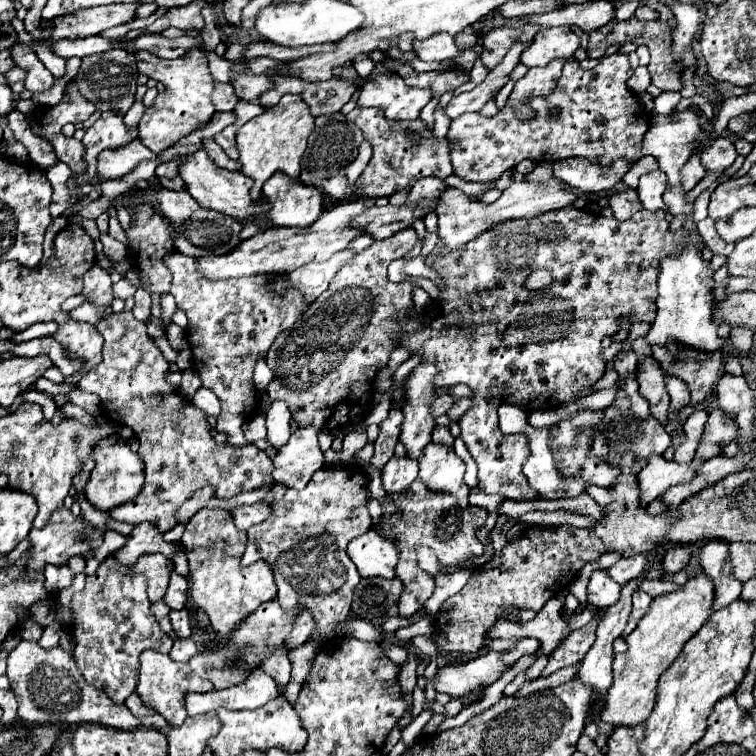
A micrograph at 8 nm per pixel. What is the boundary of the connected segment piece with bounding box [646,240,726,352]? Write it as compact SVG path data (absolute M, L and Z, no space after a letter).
M690 240L688 246L682 250L680 256L676 258L666 258L662 262L662 272L658 276L658 298L656 298L656 320L648 332L648 344L650 346L668 346L668 342L680 342L682 346L686 348L694 348L694 350L702 350L702 352L712 352L712 350L718 350L726 344L726 340L720 340L718 338L718 326L714 324L712 320L712 310L714 310L714 304L710 302L710 296L712 296L712 290L708 288L712 284L712 270L710 270L710 264L702 260L700 252L696 250L694 242Z

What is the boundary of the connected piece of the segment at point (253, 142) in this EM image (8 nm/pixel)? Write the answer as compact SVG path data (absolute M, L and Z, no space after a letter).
M282 96L280 102L272 108L266 108L260 116L252 118L246 122L238 134L236 134L236 144L242 162L242 172L254 180L252 188L252 198L258 200L262 192L262 184L278 170L288 174L290 178L298 178L300 174L300 160L306 150L308 136L314 130L314 116L308 110L308 104L302 100L302 96Z

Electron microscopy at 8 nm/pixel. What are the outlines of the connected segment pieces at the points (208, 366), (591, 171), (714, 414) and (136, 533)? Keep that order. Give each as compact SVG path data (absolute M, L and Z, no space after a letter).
M180 252L166 256L166 266L172 270L172 290L170 294L176 298L176 306L182 308L188 316L186 336L192 350L192 364L198 372L202 386L212 390L220 404L222 412L218 416L216 430L228 434L228 444L244 446L248 444L242 432L242 426L258 412L258 398L256 388L252 382L252 372L256 366L256 360L268 352L274 338L284 332L286 328L294 326L294 322L306 312L308 304L304 302L304 296L298 290L288 290L288 276L282 274L260 274L260 276L246 276L246 278L228 278L228 280L202 280L198 276L198 268L194 264L196 258L188 258Z
M570 158L562 162L554 162L552 170L556 178L564 180L574 188L588 192L588 190L604 190L616 186L630 170L630 166L632 164L620 164L620 160L610 162L610 166L600 166L600 164L590 164L588 160Z
M714 408L710 412L710 416L708 416L702 442L718 444L720 450L722 450L730 442L734 442L736 436L738 436L738 428L734 428L734 424L730 424L730 420L726 420L726 416L722 416L722 410L720 408Z
M142 522L138 526L134 526L128 542L114 552L114 558L118 564L126 564L126 566L132 566L136 564L136 560L144 554L164 554L166 558L172 558L176 552L184 550L182 544L170 544L162 538L160 530L150 524L150 522Z

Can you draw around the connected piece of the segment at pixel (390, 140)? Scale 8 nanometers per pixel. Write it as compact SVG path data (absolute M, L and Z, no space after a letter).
M358 106L346 114L346 120L354 122L364 132L364 138L370 142L374 152L368 168L355 183L356 198L388 198L408 186L414 186L414 182L424 176L438 176L440 180L446 180L450 174L454 174L450 164L450 140L438 140L432 134L432 128L420 118L394 120L394 124L390 124L390 120L382 116L380 108Z

